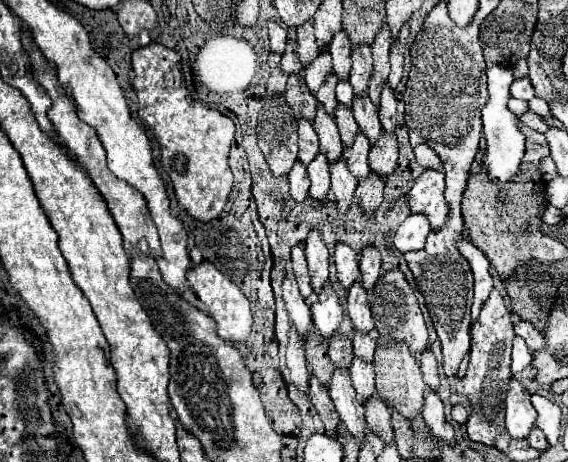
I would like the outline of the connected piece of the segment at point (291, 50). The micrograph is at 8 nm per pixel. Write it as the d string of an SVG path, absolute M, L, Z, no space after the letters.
M287 40L287 48L285 48L285 54L281 56L281 70L289 76L289 74L303 74L303 66L297 58L297 50L295 50L295 40Z

